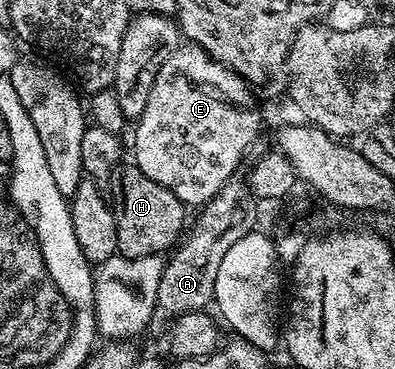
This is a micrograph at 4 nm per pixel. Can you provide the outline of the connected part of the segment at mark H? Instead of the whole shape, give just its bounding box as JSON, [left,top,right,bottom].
[106,163,186,256]

